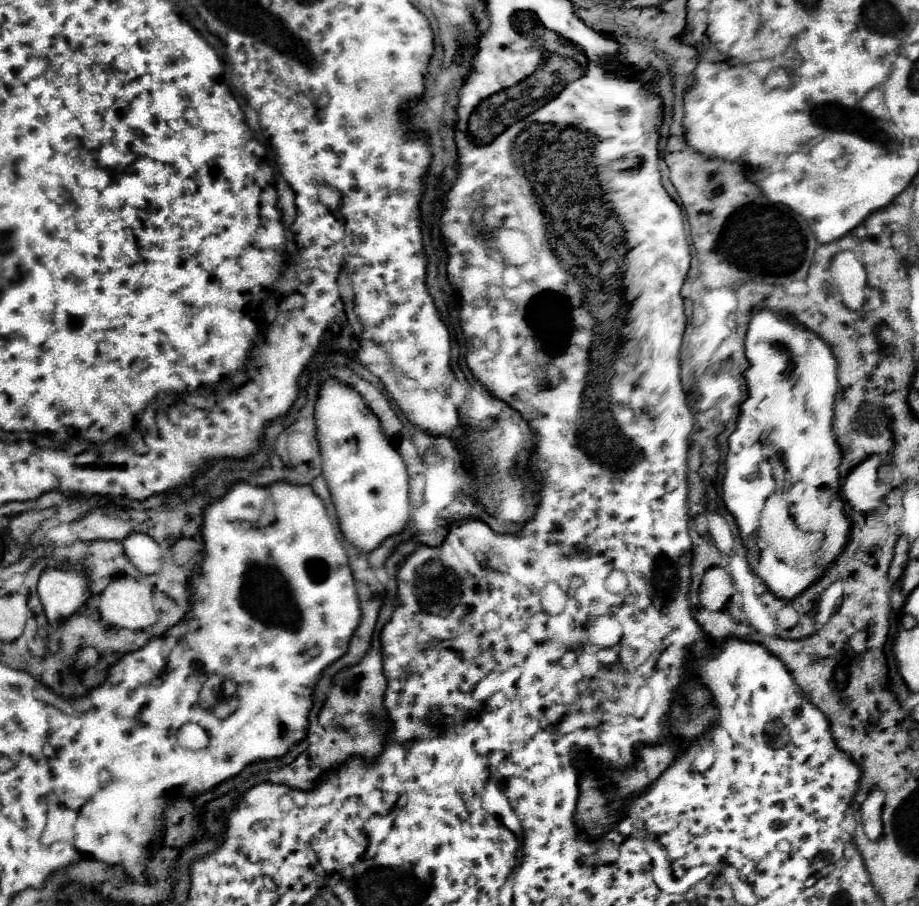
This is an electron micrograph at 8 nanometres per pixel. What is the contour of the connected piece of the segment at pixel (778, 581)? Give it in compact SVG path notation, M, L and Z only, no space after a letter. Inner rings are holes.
M756 310L750 320L748 334L746 334L746 358L750 360L750 368L744 372L748 382L748 400L742 404L742 412L738 418L738 426L734 434L728 438L730 452L726 456L726 474L724 474L724 504L728 512L734 516L740 536L748 548L748 562L752 570L762 578L768 590L784 600L792 600L800 596L810 584L822 578L824 566L832 564L846 548L852 520L844 510L844 502L840 498L840 474L838 466L842 462L842 450L836 442L832 432L832 418L834 418L834 402L838 396L838 378L836 378L836 358L832 350L818 338L814 332L806 330L804 326L780 318L772 310ZM774 460L780 460L786 468L784 476L784 500L790 502L790 514L796 518L800 530L818 530L824 534L824 548L822 558L816 568L798 570L788 566L786 562L778 560L774 552L762 542L758 536L760 526L760 512L764 508L766 498L776 490L776 482L772 476Z

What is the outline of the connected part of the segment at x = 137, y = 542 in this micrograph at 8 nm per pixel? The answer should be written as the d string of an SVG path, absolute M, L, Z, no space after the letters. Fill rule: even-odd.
M130 532L124 540L124 554L128 556L128 560L136 566L136 570L140 574L152 574L154 570L150 570L150 552L158 552L160 546L154 538L150 538L144 532Z

